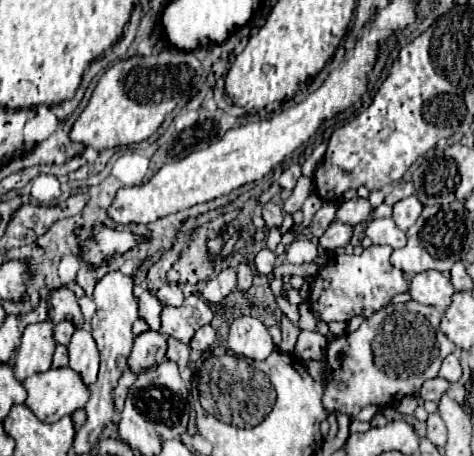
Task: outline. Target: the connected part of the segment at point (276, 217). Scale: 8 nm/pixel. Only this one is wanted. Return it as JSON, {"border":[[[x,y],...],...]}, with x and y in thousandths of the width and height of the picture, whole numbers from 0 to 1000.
{"border":[[[561,445],[557,450],[557,485],[561,485],[561,498],[565,502],[586,502],[591,493],[595,493],[595,458],[586,454],[586,450],[578,450],[578,445]]]}

